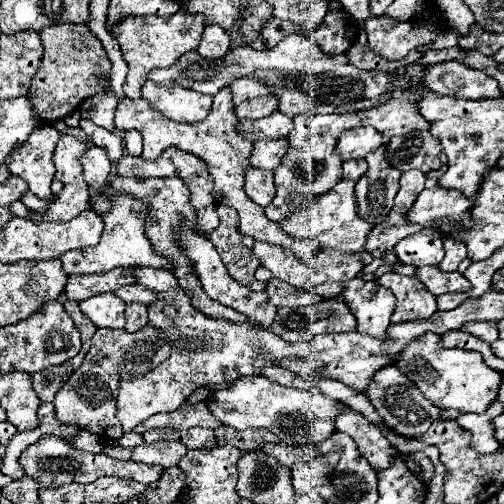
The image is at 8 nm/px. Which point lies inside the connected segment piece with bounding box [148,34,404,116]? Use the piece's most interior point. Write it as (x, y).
(305, 81)

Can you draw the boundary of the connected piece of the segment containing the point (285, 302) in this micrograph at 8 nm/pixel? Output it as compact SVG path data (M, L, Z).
M272 278L268 282L266 292L270 296L270 302L274 306L278 306L278 308L282 308L282 306L288 306L288 308L310 306L310 304L316 304L316 302L322 300L314 292L308 292L308 290L302 290L302 288L296 288L296 286L290 286L288 282L282 282L278 278Z

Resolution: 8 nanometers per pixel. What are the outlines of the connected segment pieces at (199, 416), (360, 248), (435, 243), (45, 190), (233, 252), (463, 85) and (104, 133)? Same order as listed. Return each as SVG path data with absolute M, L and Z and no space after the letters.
M200 402L200 404L182 404L178 410L168 412L168 414L156 414L150 416L148 420L140 422L134 430L138 434L144 434L146 430L152 428L174 428L174 430L184 430L184 428L192 428L192 426L202 426L202 428L220 428L222 424L214 418L214 414L210 412L210 408Z
M340 180L328 194L318 198L312 206L302 206L302 198L296 196L292 200L292 214L280 222L280 228L290 234L292 238L316 238L320 240L322 248L338 250L338 252L358 252L362 254L364 264L372 262L372 256L364 250L364 242L372 226L358 216L358 204L354 196L352 180Z
M424 228L404 240L400 240L394 248L398 260L402 264L410 266L434 266L440 264L444 258L444 248L442 248L442 234L436 232L436 228Z
M50 125L37 128L28 140L14 148L6 158L8 170L28 182L28 188L46 198L50 194L50 182L54 180L53 153L59 140L59 132Z
M218 204L216 212L220 218L220 224L212 232L212 244L216 246L230 276L240 284L250 286L254 282L254 272L260 266L260 260L252 252L252 248L246 248L242 244L242 234L238 232L236 210L232 206Z
M444 62L428 66L422 76L422 82L434 92L440 92L444 96L464 96L472 100L500 96L496 80L460 62Z
M82 118L82 120L80 120L80 128L88 134L88 138L90 138L96 146L100 146L100 148L104 148L104 150L108 152L108 158L110 158L112 162L120 160L120 156L122 156L122 152L124 152L120 136L116 136L114 132L110 132L110 130L106 130L106 128L96 126L96 124L94 124L92 120L88 120L88 118Z

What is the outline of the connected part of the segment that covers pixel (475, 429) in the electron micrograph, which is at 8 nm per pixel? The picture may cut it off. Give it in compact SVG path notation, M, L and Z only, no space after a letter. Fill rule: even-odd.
M480 416L480 418L468 418L468 424L472 428L472 440L470 440L470 446L480 452L480 454L492 454L500 448L500 444L496 444L496 438L492 436L492 426L490 426L490 420Z

